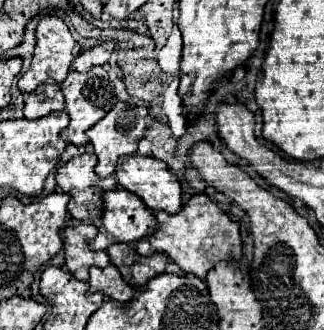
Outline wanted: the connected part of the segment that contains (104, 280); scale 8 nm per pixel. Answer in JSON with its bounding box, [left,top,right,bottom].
[88,265,134,303]

